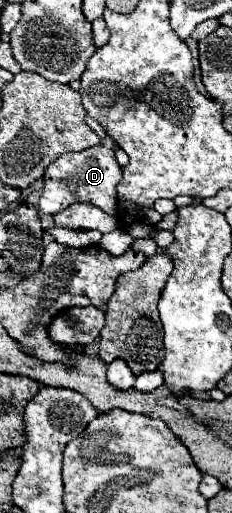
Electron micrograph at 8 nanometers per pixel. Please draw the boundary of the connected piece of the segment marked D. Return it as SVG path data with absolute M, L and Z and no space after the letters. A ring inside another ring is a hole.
M94 145L78 153L64 153L44 173L44 191L40 197L40 211L56 215L76 201L90 201L102 211L116 215L116 185L122 179L122 167L110 147Z

